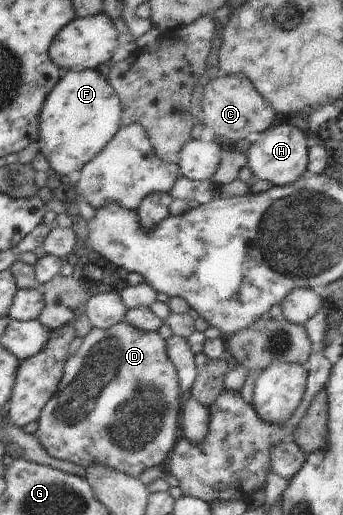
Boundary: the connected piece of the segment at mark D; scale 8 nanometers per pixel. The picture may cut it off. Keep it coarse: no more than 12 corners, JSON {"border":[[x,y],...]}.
{"border":[[93,328],[35,436],[138,479],[180,437],[157,331]]}

